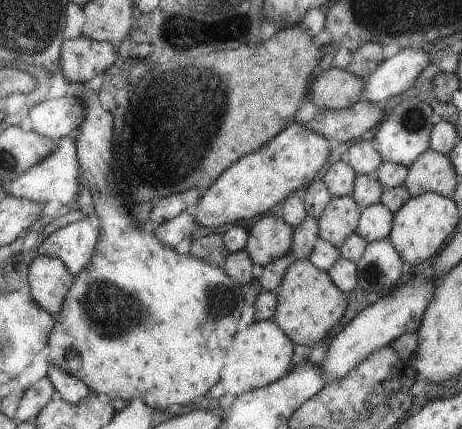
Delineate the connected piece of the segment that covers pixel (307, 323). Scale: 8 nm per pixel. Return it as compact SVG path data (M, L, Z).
M290 253L263 265L257 280L264 291L276 294L277 302L271 320L293 344L311 346L320 341L347 309L346 294L332 283L325 271L316 269L307 259L294 260Z

